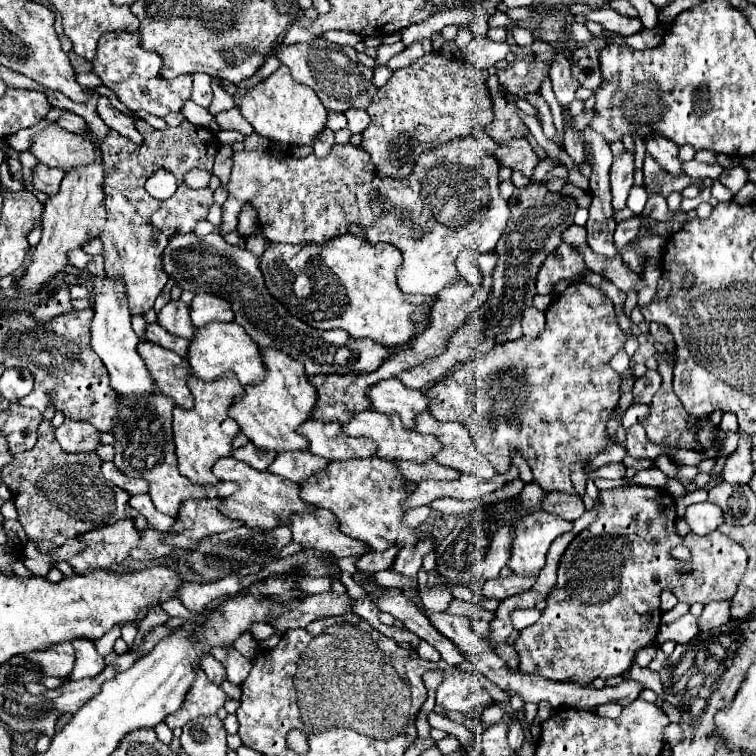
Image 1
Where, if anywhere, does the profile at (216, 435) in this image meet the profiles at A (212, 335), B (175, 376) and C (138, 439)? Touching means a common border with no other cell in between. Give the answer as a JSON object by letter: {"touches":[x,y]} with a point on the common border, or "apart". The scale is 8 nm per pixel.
{"A":{"touches":[219,378]},"B":{"touches":[192,396]},"C":{"touches":[177,460]}}

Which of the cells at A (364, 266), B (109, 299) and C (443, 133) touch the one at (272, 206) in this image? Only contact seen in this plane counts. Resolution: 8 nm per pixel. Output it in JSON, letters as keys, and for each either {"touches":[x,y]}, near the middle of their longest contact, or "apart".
{"A":{"touches":[398,268]},"B":"apart","C":{"touches":[415,162]}}

